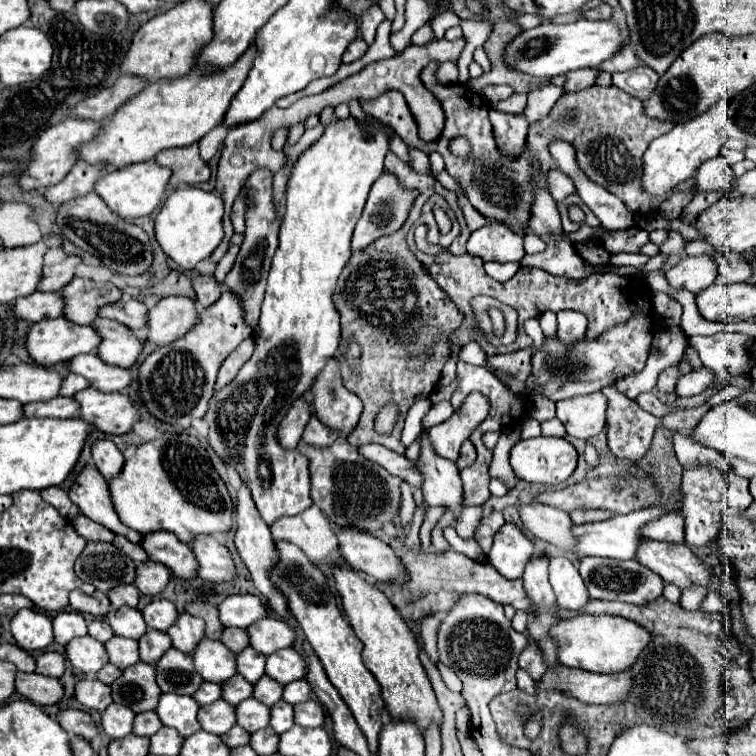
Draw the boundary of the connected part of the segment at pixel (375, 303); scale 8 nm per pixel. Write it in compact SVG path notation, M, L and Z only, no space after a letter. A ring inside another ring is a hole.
M370 244L364 250L352 254L338 278L338 286L332 294L332 300L342 322L342 344L336 354L342 384L364 402L360 424L356 426L352 436L348 436L348 442L354 446L376 442L384 444L386 448L398 454L404 454L406 446L400 442L402 436L400 428L404 424L404 416L418 396L428 396L438 386L444 362L450 358L450 334L462 324L464 316L452 304L448 294L444 294L444 290L428 274L424 274L422 264L412 256L412 252L408 250L408 260L402 260L396 254L398 250L400 250L398 244L394 246L388 244L384 248L380 246L380 250L374 244ZM404 336L412 336L412 340L402 342ZM350 340L360 344L362 350L358 370L350 368L344 360ZM432 342L434 342L436 366L430 366L422 374L408 372L406 370L408 354ZM388 400L400 404L402 412L396 424L396 432L392 436L380 436L374 430L374 418L378 408Z

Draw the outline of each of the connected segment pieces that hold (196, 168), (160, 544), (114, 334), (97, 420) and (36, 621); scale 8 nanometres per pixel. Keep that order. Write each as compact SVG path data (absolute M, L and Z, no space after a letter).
M198 144L164 150L156 156L156 162L172 170L172 180L168 184L168 190L172 190L178 184L198 186L210 180L210 166L200 158Z
M154 532L144 536L144 550L152 562L164 564L176 578L196 578L200 564L188 544L182 544L172 532Z
M96 318L92 326L102 336L102 342L98 346L98 356L104 362L124 368L132 368L138 362L144 344L138 336L134 336L134 332L130 332L128 326L116 324L114 320L108 318Z
M96 388L82 390L74 396L80 400L80 418L96 424L108 434L128 434L140 420L140 410L126 394L106 394Z
M24 608L10 620L10 632L16 640L16 644L28 652L46 648L54 636L52 636L52 620L40 610Z

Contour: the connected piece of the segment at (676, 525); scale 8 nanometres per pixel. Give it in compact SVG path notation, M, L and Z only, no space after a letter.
M676 508L674 512L648 524L644 528L644 536L658 540L658 542L668 542L668 544L684 544L684 514L682 514L682 510Z

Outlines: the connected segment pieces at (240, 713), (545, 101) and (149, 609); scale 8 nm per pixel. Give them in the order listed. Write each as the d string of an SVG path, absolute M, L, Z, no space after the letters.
M246 698L242 704L236 706L236 724L250 734L266 728L268 716L270 716L270 708L266 704L256 702L254 698Z
M544 86L544 88L538 88L534 92L528 94L528 104L524 108L524 116L530 120L530 122L536 122L540 118L544 118L552 104L564 94L564 88L562 86Z
M152 600L150 604L146 604L142 608L142 616L144 616L144 622L148 624L148 628L166 632L178 618L178 612L170 600Z

